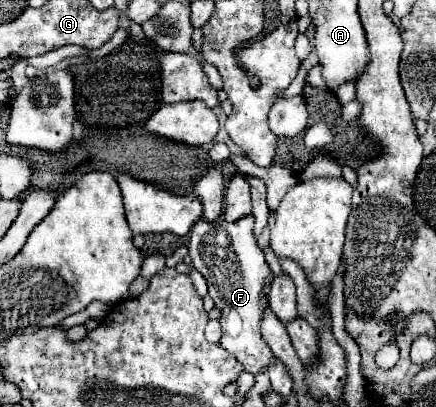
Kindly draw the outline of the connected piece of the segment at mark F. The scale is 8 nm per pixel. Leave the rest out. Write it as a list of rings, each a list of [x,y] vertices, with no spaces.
[[[247,215],[235,223],[225,223],[225,233],[191,231],[187,249],[193,267],[205,277],[209,285],[209,295],[215,301],[215,307],[221,311],[219,321],[223,335],[219,343],[231,355],[235,355],[245,371],[255,375],[261,369],[269,369],[275,363],[275,355],[259,333],[259,321],[267,309],[265,285],[273,281],[273,275],[253,235],[253,217]]]

